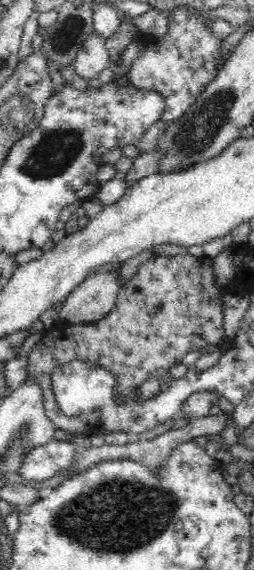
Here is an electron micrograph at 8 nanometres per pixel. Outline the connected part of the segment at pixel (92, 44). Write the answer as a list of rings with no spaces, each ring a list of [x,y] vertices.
[[[94,30],[77,52],[73,68],[79,78],[87,82],[91,79],[99,79],[103,69],[109,65],[108,54],[104,38]]]

